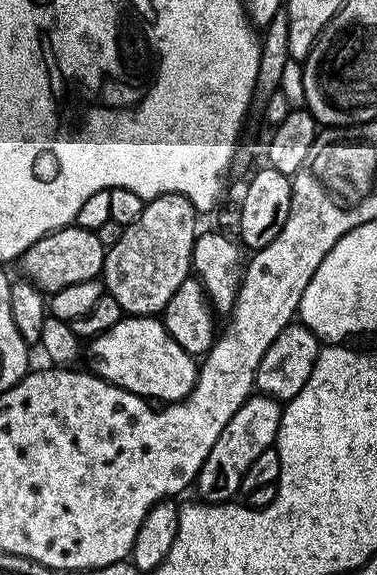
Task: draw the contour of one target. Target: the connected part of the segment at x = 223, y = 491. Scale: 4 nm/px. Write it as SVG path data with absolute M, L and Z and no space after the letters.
M261 393L251 395L244 401L244 405L240 405L240 409L236 409L232 421L228 421L228 425L224 425L220 437L216 437L216 445L212 445L212 453L208 453L208 457L198 474L196 480L197 498L201 502L228 503L235 498L234 494L239 494L242 491L242 478L248 469L248 465L252 465L252 461L256 461L256 457L260 457L260 453L269 451L275 446L282 409L283 404L279 400Z

